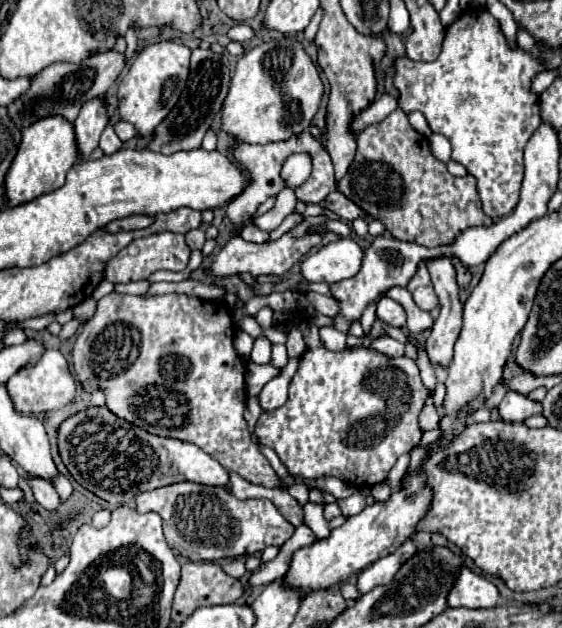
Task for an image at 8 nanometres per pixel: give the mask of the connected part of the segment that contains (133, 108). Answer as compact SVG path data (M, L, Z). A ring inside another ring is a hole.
M159 41L147 45L131 63L129 71L119 83L119 115L123 121L133 123L137 137L151 137L157 125L175 107L181 91L185 89L189 75L189 55L191 51L181 41Z

